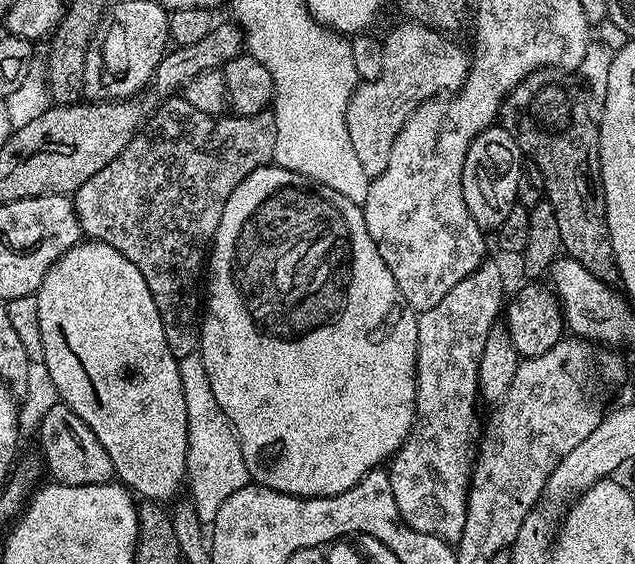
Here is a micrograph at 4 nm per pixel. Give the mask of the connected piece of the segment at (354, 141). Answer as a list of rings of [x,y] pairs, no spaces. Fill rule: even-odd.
[[[403,23],[388,38],[383,38],[384,62],[378,79],[357,85],[346,111],[350,143],[362,163],[362,171],[371,179],[386,171],[390,147],[402,127],[423,101],[452,95],[464,86],[470,64],[469,54],[455,45],[451,36],[427,25]]]

